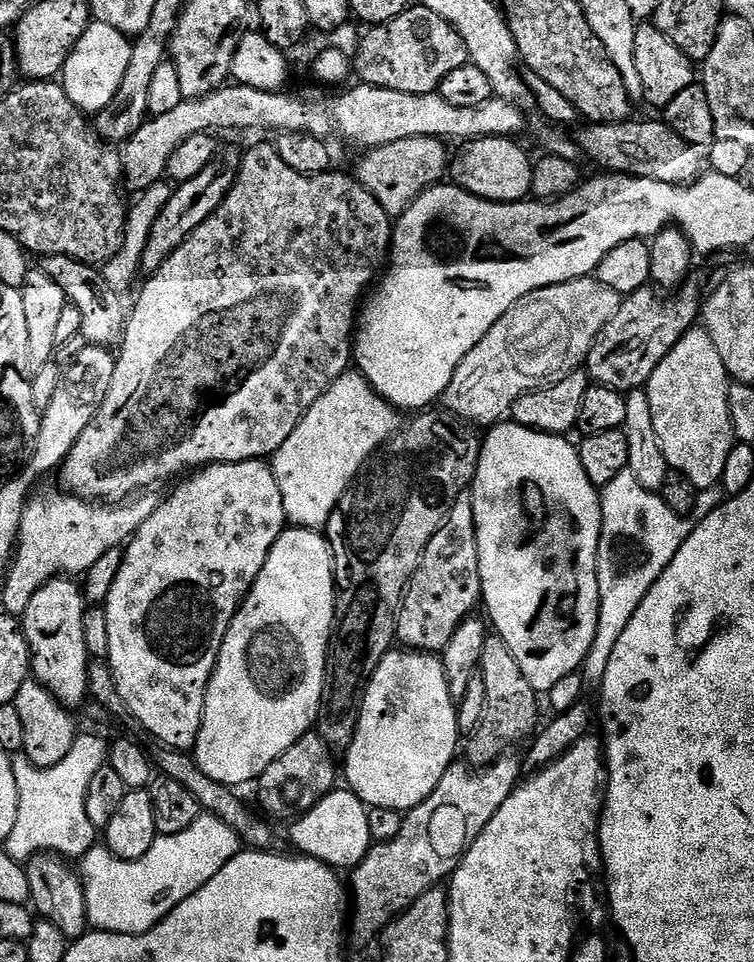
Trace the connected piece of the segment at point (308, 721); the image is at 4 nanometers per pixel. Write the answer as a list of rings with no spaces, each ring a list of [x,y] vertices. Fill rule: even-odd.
[[[285,527],[283,534],[278,538],[278,542],[274,542],[274,546],[270,550],[270,558],[266,558],[266,566],[262,566],[262,574],[258,574],[258,578],[251,590],[248,591],[244,603],[234,614],[234,618],[230,622],[230,630],[226,630],[226,638],[222,642],[222,650],[218,654],[216,669],[208,683],[208,693],[204,703],[204,717],[202,718],[200,733],[196,736],[194,749],[197,766],[207,777],[229,786],[248,784],[251,780],[252,783],[259,781],[260,775],[264,773],[266,766],[270,766],[270,762],[274,762],[279,756],[286,754],[286,750],[293,748],[305,734],[313,731],[316,715],[320,712],[322,694],[324,693],[324,671],[328,665],[332,626],[336,623],[337,595],[338,585],[336,583],[331,543],[319,531],[311,528]]]

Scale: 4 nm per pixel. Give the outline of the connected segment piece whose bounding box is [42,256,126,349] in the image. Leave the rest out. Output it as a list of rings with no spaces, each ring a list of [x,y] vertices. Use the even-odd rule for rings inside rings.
[[[45,256],[42,267],[66,294],[70,304],[78,306],[78,314],[82,314],[82,330],[90,344],[101,344],[106,349],[119,345],[124,339],[124,325],[126,323],[126,304],[122,301],[121,293],[116,292],[106,282],[99,267],[75,260],[69,256]]]

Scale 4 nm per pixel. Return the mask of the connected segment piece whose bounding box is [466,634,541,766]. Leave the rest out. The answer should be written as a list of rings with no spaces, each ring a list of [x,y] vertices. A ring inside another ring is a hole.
[[[489,634],[486,638],[478,674],[482,682],[486,682],[486,711],[482,713],[482,722],[467,741],[466,760],[472,766],[487,766],[512,750],[519,740],[527,741],[537,731],[541,723],[540,704],[536,701],[539,699],[534,686],[526,682],[526,674],[522,674],[522,666],[518,666],[518,658],[514,658],[510,646],[506,646],[501,636]]]

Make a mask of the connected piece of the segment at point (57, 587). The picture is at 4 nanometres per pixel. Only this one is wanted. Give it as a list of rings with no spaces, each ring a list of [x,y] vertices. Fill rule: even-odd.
[[[57,578],[46,582],[42,590],[30,598],[30,606],[26,606],[22,617],[24,637],[32,655],[31,675],[69,710],[76,710],[89,699],[90,657],[86,650],[86,633],[82,631],[85,611],[81,585],[72,578]]]

